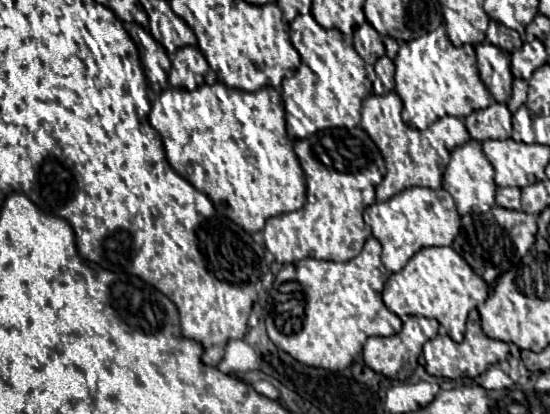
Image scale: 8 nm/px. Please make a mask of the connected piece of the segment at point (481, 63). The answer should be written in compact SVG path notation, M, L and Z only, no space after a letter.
M482 42L474 46L480 78L496 102L506 104L512 92L512 72L510 72L510 52Z

